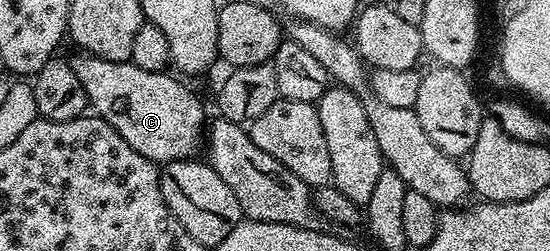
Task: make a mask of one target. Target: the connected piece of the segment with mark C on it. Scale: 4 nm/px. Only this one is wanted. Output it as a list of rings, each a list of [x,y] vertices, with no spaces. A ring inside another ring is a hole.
[[[75,51],[75,54],[69,57],[70,65],[77,73],[81,81],[81,87],[84,88],[90,108],[98,116],[118,131],[141,155],[145,155],[151,161],[156,163],[166,163],[169,161],[185,161],[196,156],[200,152],[201,138],[205,133],[205,121],[203,125],[203,105],[199,102],[199,97],[187,85],[182,85],[178,81],[178,76],[170,77],[170,72],[150,73],[141,71],[141,67],[131,64],[130,61],[110,61],[95,57],[92,53],[86,51]]]

